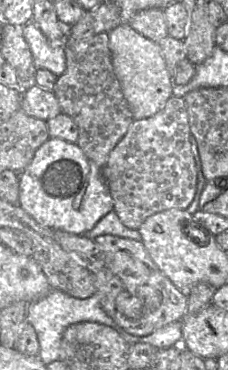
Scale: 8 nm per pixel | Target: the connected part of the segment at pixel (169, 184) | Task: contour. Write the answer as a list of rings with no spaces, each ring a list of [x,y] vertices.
[[[171,96],[154,116],[133,121],[125,136],[109,154],[101,168],[103,178],[114,202],[114,212],[124,226],[138,230],[150,216],[163,211],[186,210],[197,189],[197,170],[190,145],[191,131],[188,112],[183,98]]]

